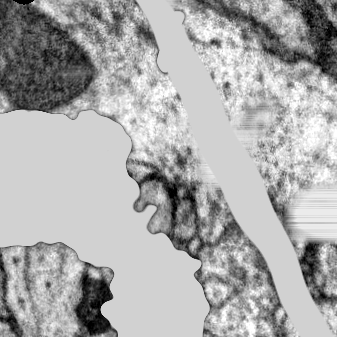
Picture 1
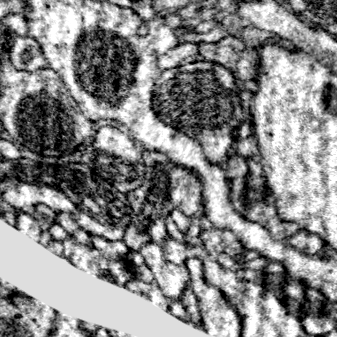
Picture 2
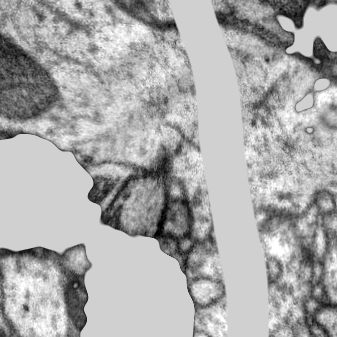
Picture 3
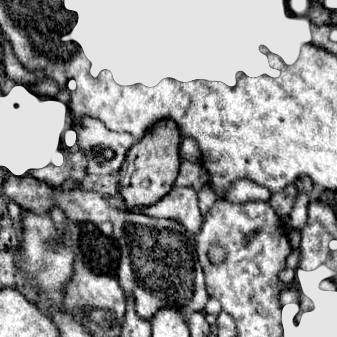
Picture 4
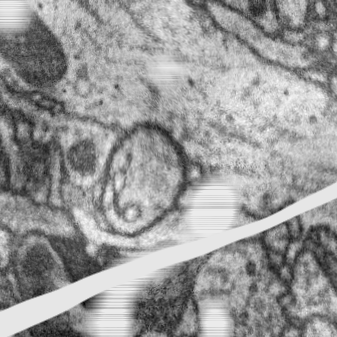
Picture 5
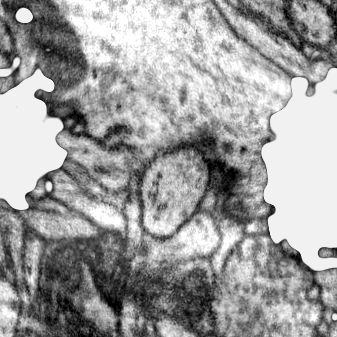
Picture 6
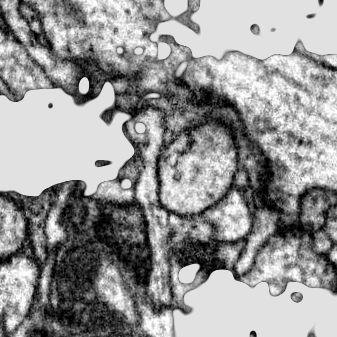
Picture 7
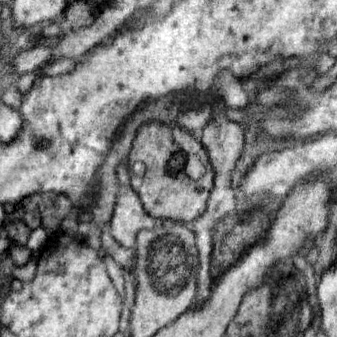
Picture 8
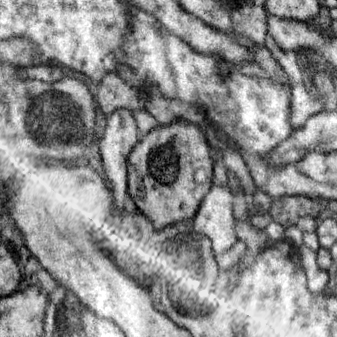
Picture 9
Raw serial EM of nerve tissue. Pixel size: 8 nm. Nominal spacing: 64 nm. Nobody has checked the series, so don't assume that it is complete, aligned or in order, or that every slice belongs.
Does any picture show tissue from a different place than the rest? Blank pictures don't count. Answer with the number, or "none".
2

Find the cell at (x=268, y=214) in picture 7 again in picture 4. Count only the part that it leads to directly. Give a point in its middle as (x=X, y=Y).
(x=207, y=198)

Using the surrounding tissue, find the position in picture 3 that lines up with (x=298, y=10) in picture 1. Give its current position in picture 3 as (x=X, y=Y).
(x=280, y=5)

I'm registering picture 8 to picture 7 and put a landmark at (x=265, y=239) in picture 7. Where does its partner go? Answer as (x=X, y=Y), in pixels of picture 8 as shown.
(x=97, y=246)

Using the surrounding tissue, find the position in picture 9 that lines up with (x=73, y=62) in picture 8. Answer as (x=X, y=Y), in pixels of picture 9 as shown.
(x=263, y=68)

